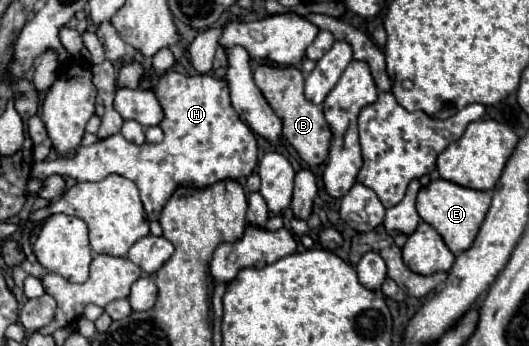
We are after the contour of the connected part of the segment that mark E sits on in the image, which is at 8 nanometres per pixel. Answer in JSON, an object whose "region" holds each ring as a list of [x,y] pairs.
{"region":[[[438,178],[438,180],[432,180],[428,186],[424,186],[418,192],[416,208],[418,208],[420,218],[424,222],[428,222],[430,226],[434,226],[436,232],[444,238],[444,242],[452,250],[452,254],[460,254],[470,248],[470,244],[474,242],[474,238],[484,222],[484,216],[490,208],[490,192],[464,188],[454,182]]]}

